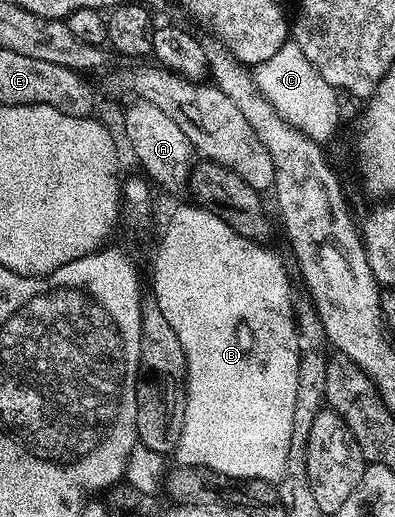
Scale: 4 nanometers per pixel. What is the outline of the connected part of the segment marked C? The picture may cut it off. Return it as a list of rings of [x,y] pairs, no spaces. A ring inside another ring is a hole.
[[[287,42],[275,57],[253,66],[254,81],[278,115],[292,128],[304,133],[310,140],[325,144],[335,131],[340,119],[339,92],[328,85],[315,66],[304,57],[298,46]]]

